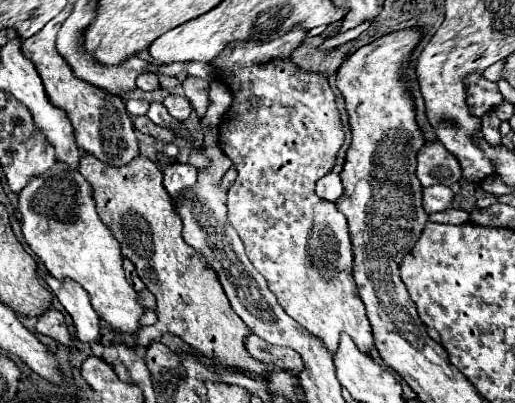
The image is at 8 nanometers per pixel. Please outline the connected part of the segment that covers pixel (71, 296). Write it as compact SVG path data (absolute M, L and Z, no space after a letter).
M46 277L48 287L60 299L62 307L70 313L76 329L76 339L82 343L92 343L100 339L100 317L90 303L90 295L84 287L78 287L76 281L58 281L54 277Z

